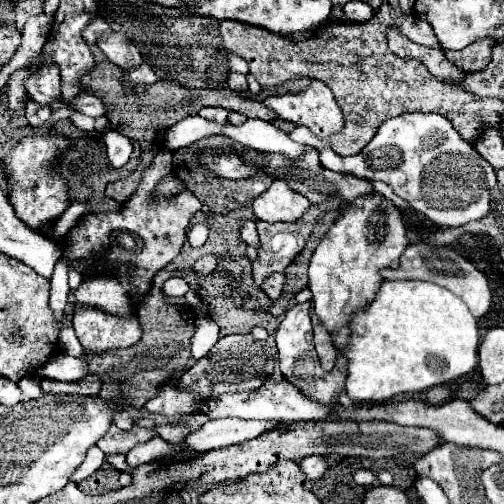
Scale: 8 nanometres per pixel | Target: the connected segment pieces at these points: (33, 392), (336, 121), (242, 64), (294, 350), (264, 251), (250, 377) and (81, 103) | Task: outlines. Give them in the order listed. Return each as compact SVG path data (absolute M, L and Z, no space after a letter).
M26 375L24 379L20 379L20 381L18 381L18 387L22 389L24 399L38 399L38 397L42 397L40 379L36 379L36 377L32 377L32 375Z
M310 81L310 85L296 95L280 95L264 99L264 105L274 109L280 119L296 125L306 125L322 141L328 141L332 133L344 127L342 111L336 105L332 91L322 81Z
M228 53L228 67L230 67L232 71L242 73L242 75L246 75L246 73L248 73L248 63L246 63L242 57L232 55L232 53Z
M298 303L292 309L286 311L284 319L278 325L278 331L274 335L276 347L278 347L278 363L280 371L286 379L290 379L302 393L306 393L312 399L318 399L324 405L336 403L336 393L344 389L346 379L346 359L342 361L342 371L336 373L324 373L314 349L313 330L310 325L310 303Z
M328 199L324 203L308 207L308 211L300 217L300 223L264 223L264 221L256 221L258 237L260 237L260 241L258 241L258 257L252 263L252 275L254 275L256 285L262 285L264 277L268 277L274 271L284 271L294 261L294 257L302 251L304 243L308 241L308 237L310 237L310 233L314 229L316 217L320 217L326 209L334 209L336 201L338 199Z
M250 333L246 335L226 335L216 341L212 351L198 359L180 379L182 385L192 387L200 393L200 399L210 399L224 393L236 391L254 391L258 389L266 377L274 371L274 355L266 341L256 341Z
M80 93L78 97L70 99L68 101L68 107L74 109L74 111L80 111L84 115L90 115L90 117L100 117L104 115L104 105L98 97L94 95L88 95L88 93Z

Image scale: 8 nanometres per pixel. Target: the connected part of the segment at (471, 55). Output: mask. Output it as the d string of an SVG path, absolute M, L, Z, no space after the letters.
M478 39L474 43L470 43L466 49L462 51L450 51L448 53L448 61L456 67L460 67L464 73L474 73L474 71L482 71L484 65L490 63L490 55L492 55L492 47L494 41L492 39Z

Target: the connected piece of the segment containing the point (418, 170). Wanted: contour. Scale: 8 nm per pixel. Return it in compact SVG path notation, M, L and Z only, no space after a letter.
M406 113L392 117L378 127L378 133L360 155L340 157L324 147L320 161L330 171L384 181L412 209L440 227L460 227L490 213L490 187L496 185L496 171L474 145L460 139L452 123L442 115Z

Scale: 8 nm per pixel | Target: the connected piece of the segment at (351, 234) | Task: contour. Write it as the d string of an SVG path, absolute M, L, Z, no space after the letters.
M378 191L360 195L352 203L348 203L334 225L320 239L310 259L308 287L314 295L314 311L320 317L322 325L330 331L338 351L342 351L344 341L348 339L346 327L354 311L368 305L376 295L380 283L384 281L380 277L380 271L384 267L398 267L398 259L406 247L408 237L400 211Z

